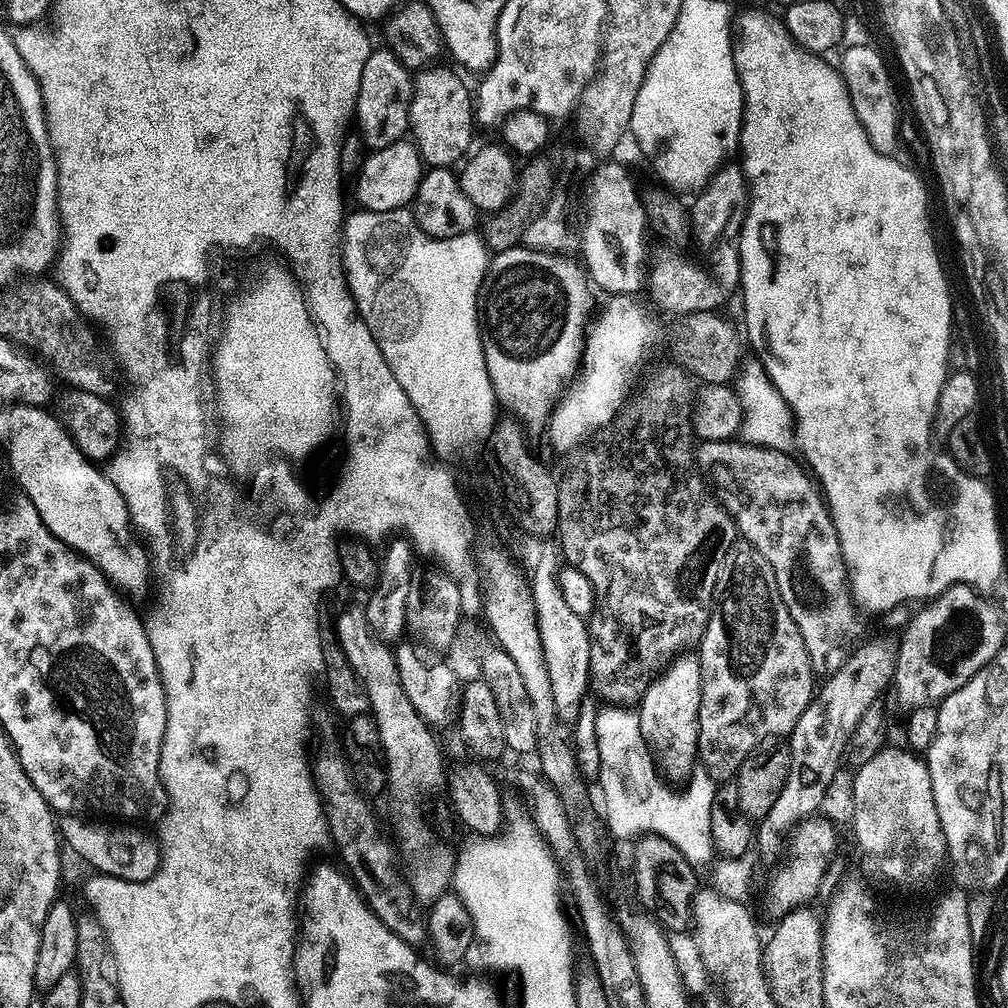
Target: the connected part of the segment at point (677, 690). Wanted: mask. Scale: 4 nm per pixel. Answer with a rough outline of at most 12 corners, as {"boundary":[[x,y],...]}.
{"boundary":[[668,660],[640,697],[642,738],[665,773],[697,761],[702,674]]}

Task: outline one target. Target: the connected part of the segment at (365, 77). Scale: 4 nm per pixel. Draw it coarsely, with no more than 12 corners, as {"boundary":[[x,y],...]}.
{"boundary":[[387,46],[362,66],[354,107],[369,149],[409,135],[413,73]]}

